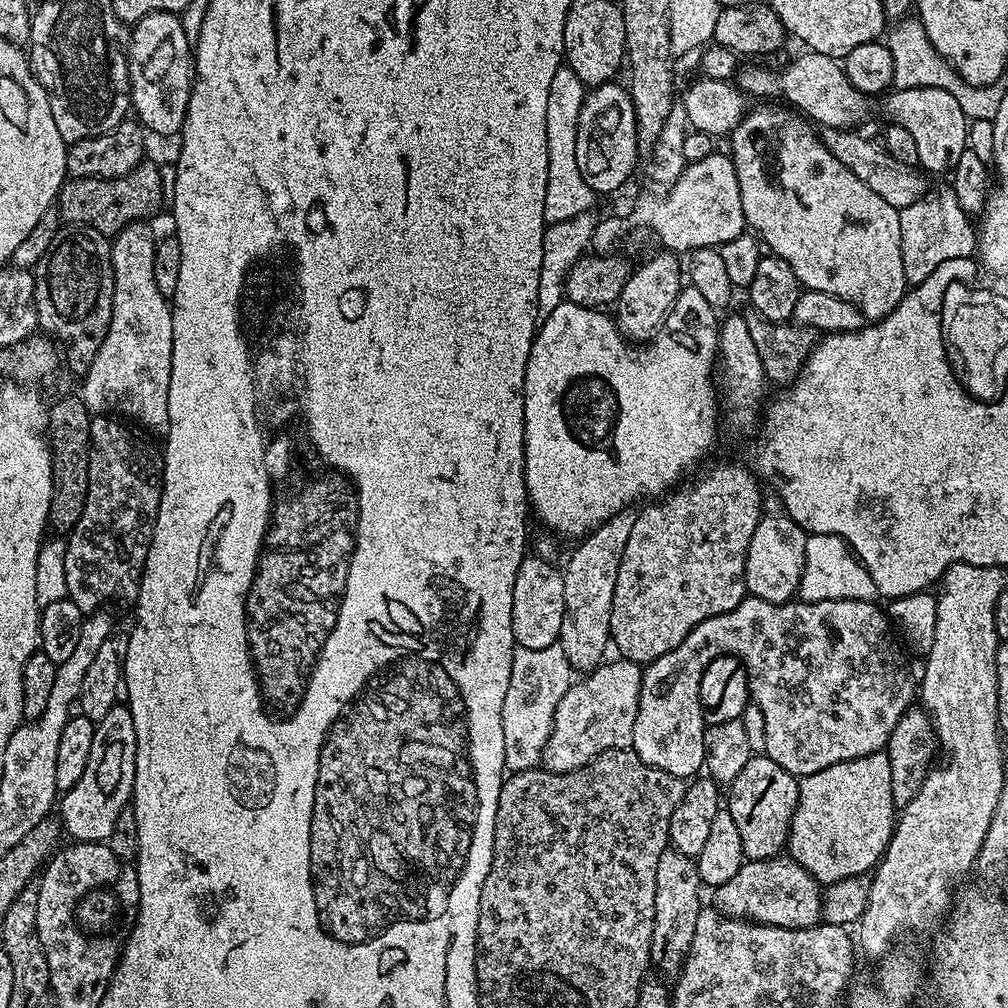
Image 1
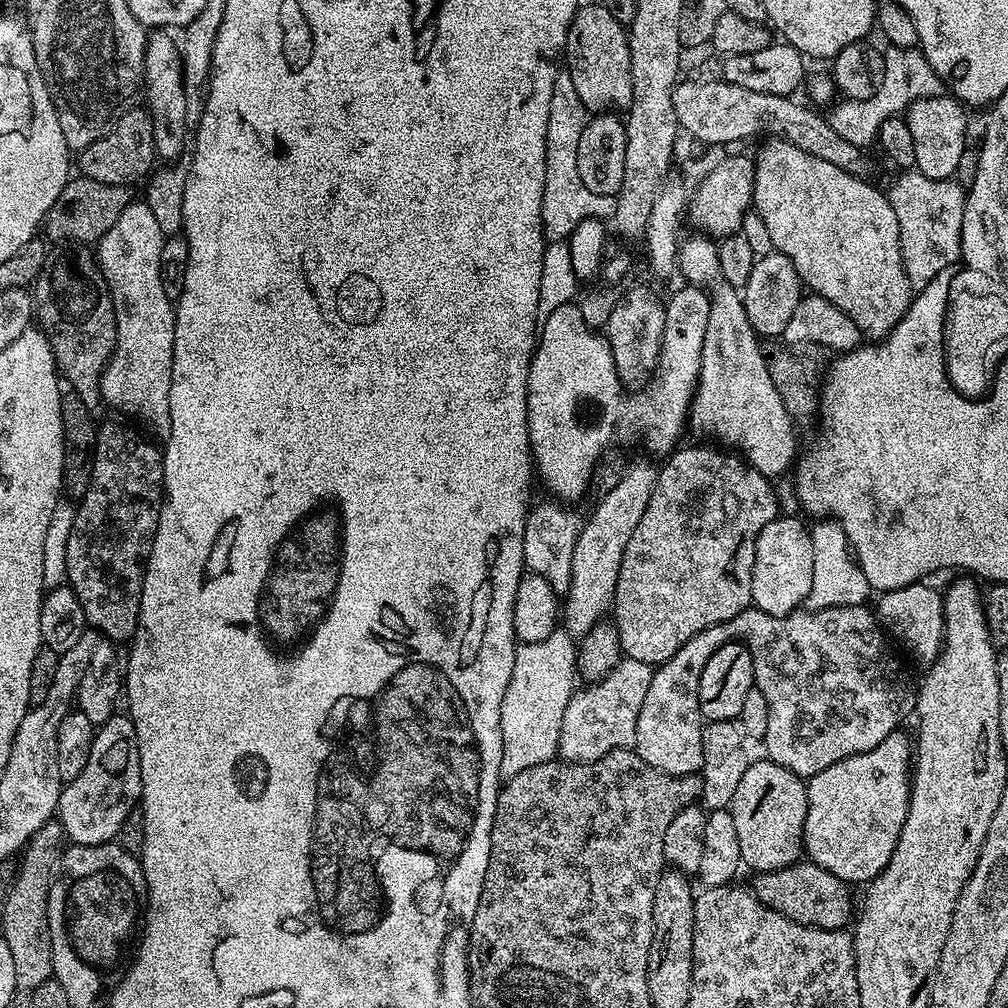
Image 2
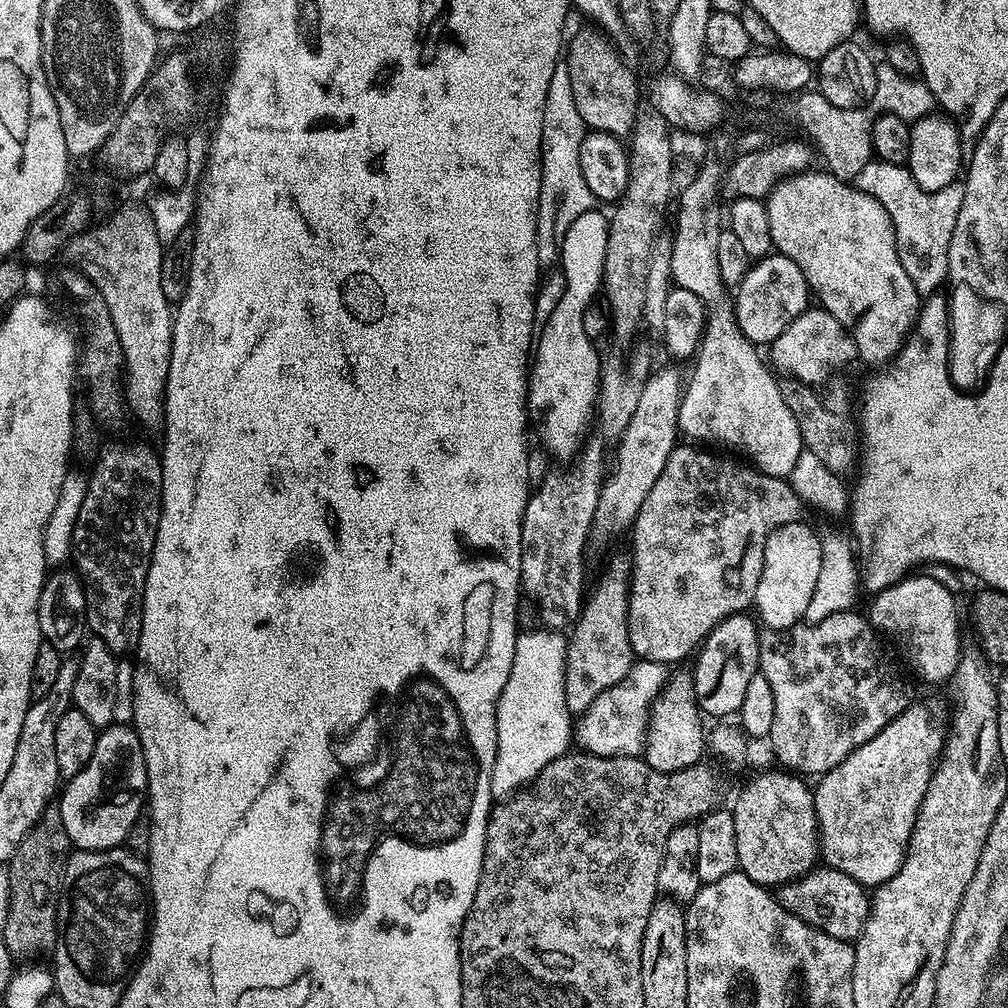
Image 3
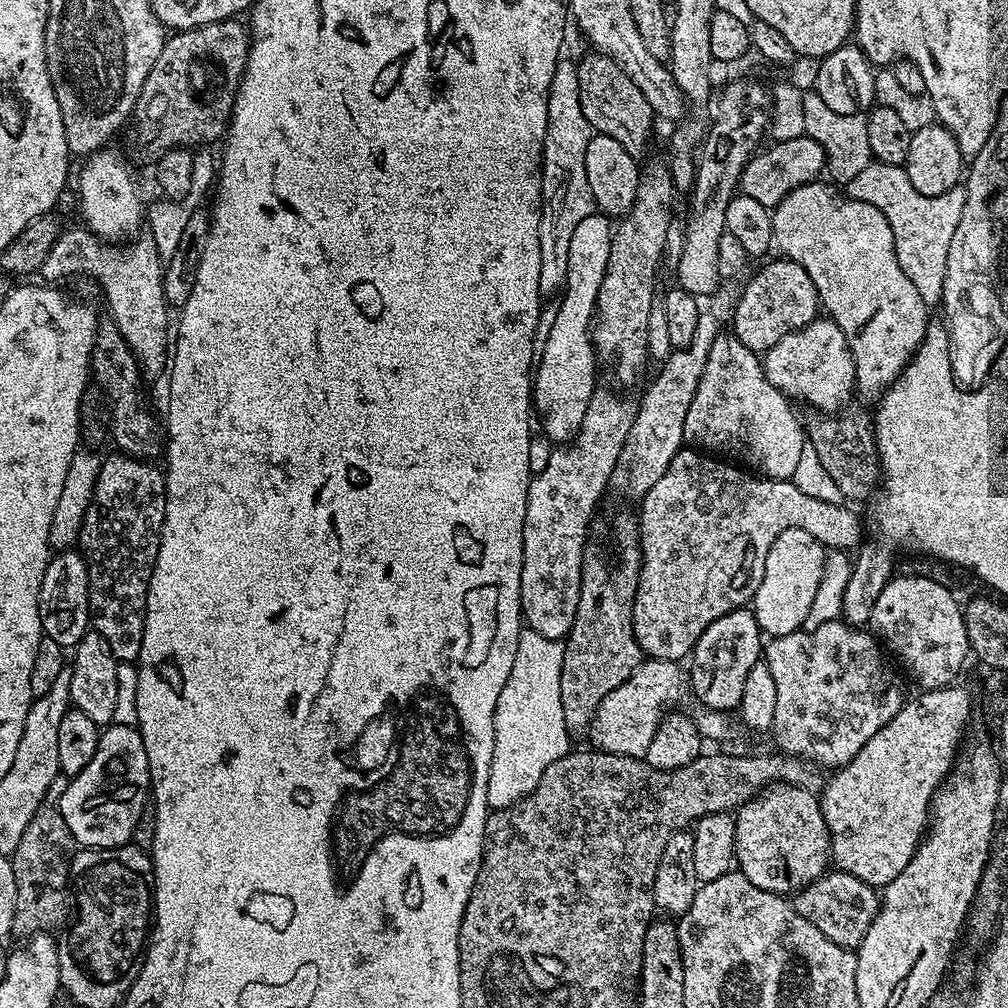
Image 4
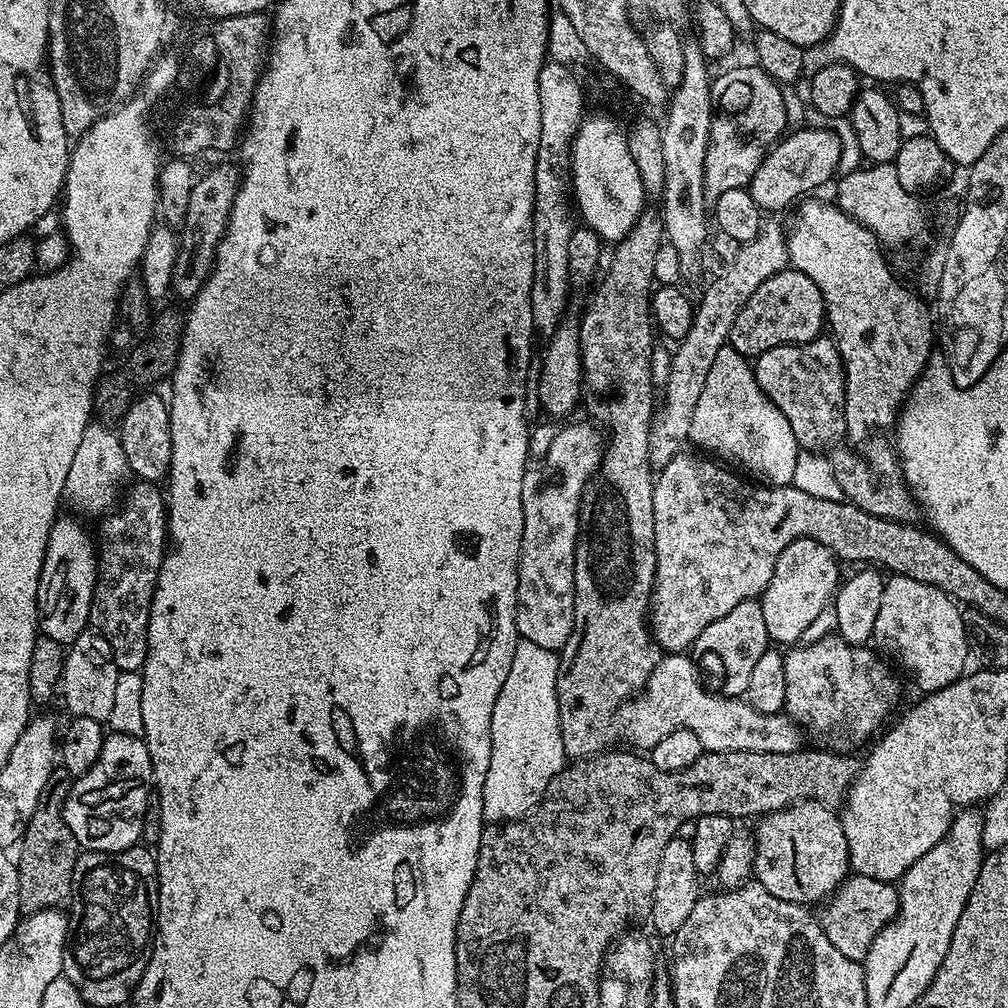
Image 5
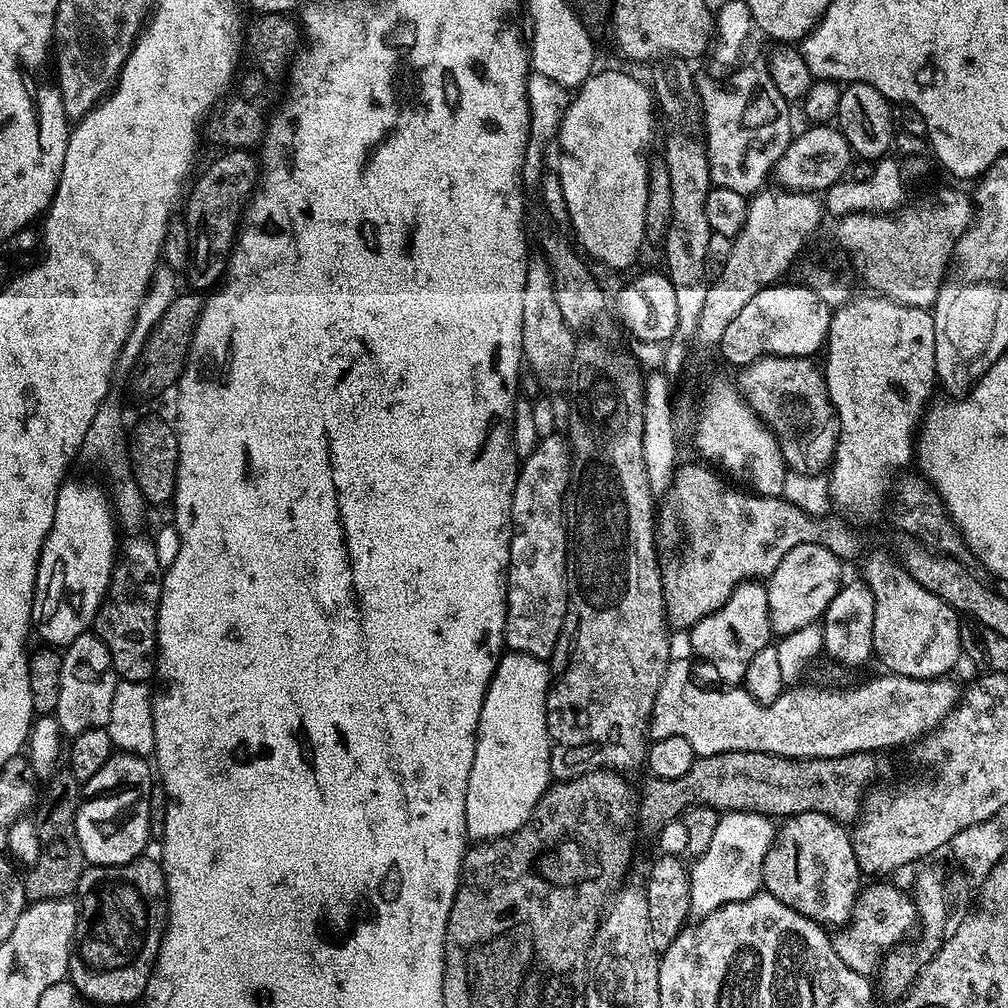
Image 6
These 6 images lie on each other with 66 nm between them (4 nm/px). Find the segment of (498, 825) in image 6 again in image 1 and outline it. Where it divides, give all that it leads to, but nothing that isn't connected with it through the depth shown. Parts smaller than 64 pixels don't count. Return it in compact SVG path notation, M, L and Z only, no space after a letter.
M560 643L545 649L530 650L517 647L512 652L510 690L502 702L502 738L504 739L504 766L509 773L524 772L543 761L544 747L554 726L554 714L562 694L574 682L574 670Z

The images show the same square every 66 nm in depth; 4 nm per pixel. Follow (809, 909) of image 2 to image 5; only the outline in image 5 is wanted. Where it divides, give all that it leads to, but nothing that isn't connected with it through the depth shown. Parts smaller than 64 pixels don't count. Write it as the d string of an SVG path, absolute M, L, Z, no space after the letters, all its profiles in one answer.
M852 874L828 897L819 909L818 919L826 938L830 938L846 958L860 962L869 952L874 938L895 918L899 908L899 889L893 883Z

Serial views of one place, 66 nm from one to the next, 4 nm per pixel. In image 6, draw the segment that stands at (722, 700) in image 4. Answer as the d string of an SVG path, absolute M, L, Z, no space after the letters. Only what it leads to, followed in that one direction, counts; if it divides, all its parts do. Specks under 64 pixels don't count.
M760 582L740 584L713 616L702 618L692 627L690 636L693 650L706 663L712 664L721 685L743 685L746 666L750 666L750 661L753 660L754 654L758 654L758 650L769 647L774 636L768 617L767 587Z

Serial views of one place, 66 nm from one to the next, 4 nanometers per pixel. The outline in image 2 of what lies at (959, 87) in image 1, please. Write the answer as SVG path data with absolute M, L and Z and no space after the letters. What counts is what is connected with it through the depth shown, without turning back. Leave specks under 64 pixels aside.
M889 45L881 59L881 73L877 90L864 100L841 99L827 109L826 119L834 133L853 143L860 149L867 149L868 144L877 139L879 128L888 117L905 113L913 103L920 99L943 95L944 83L928 59L919 49L900 48Z

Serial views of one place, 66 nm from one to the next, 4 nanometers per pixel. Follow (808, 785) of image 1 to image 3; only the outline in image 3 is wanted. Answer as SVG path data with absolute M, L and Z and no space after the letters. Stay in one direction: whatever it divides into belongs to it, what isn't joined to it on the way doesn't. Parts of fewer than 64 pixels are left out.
M912 702L909 703L905 712L898 714L898 718L894 718L878 735L870 738L870 742L858 746L846 759L838 762L838 766L834 766L829 772L825 772L823 776L819 777L814 784L814 806L816 807L816 826L818 829L818 852L822 857L823 863L834 870L842 870L842 874L850 874L850 878L854 878L859 884L865 886L879 886L885 884L890 878L894 878L894 874L904 861L904 853L908 850L908 843L912 837L916 815L920 809L922 798L928 789L928 782L932 777L932 769L935 767L941 750L942 736L941 733L936 733L936 728L932 725L931 714L922 705Z

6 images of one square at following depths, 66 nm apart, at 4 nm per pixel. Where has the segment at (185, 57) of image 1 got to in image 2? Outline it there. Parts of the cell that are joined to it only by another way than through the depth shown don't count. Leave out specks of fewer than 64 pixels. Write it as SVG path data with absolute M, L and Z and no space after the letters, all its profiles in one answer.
M156 30L148 37L148 45L144 51L142 61L142 96L146 101L148 113L152 115L152 133L156 143L156 155L161 161L176 162L181 159L184 152L184 143L189 143L190 129L186 124L186 95L183 94L184 65L181 63L181 45L176 40L172 41L169 33Z

